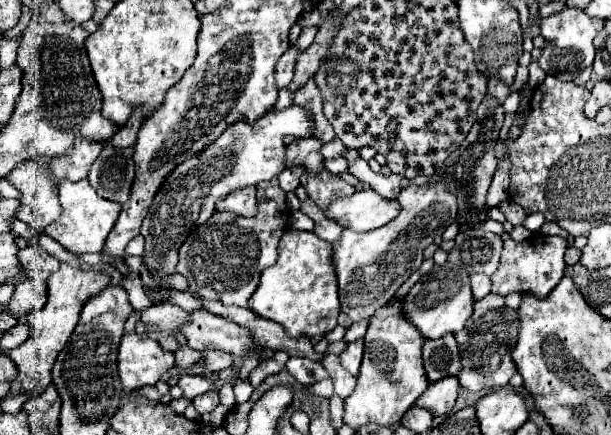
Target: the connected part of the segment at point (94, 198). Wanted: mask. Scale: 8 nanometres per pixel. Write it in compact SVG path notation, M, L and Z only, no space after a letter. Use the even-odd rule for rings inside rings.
M83 178L79 182L61 180L59 182L59 202L63 206L63 212L61 212L59 220L51 222L49 228L45 228L45 234L51 236L53 240L57 240L63 248L67 248L71 252L101 252L105 246L107 234L111 232L111 228L121 212L121 204L109 202L109 200L97 196L95 188L89 184L87 178Z

